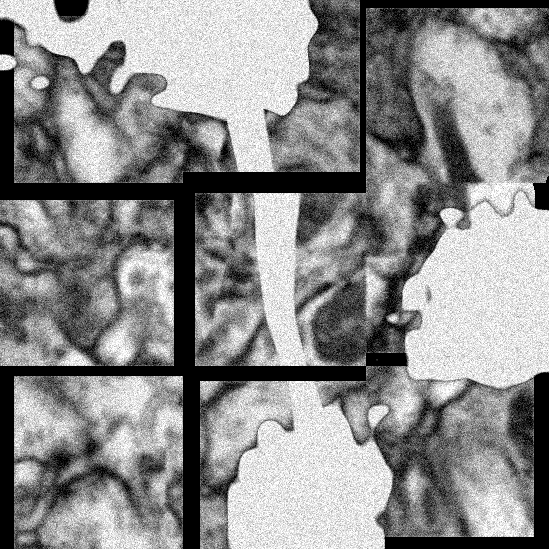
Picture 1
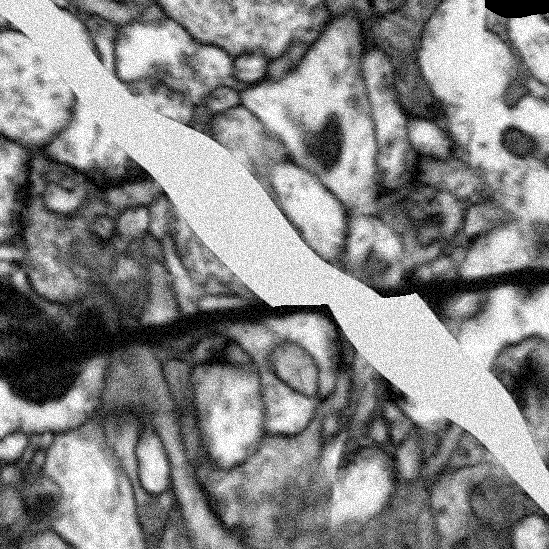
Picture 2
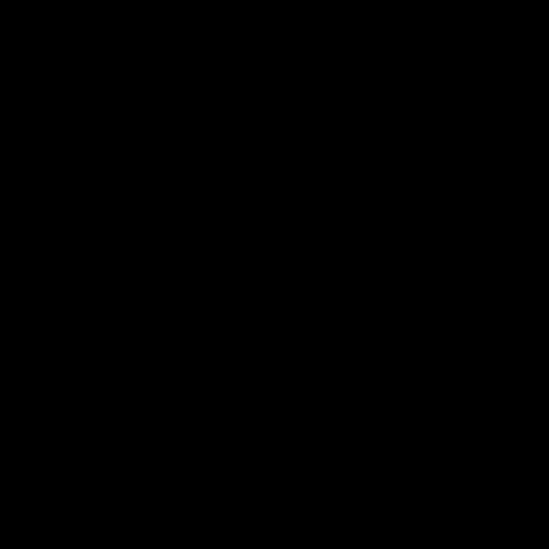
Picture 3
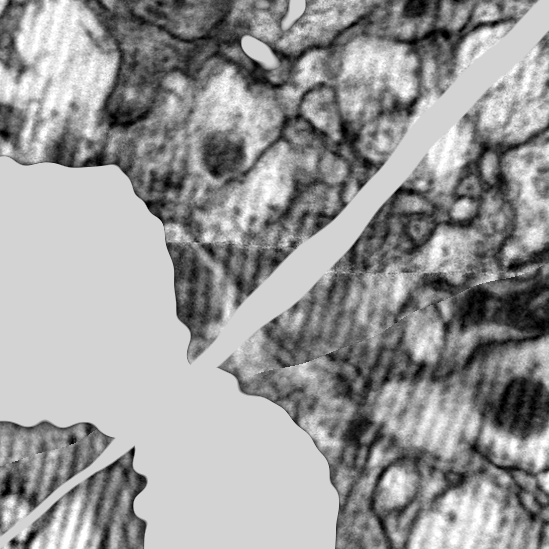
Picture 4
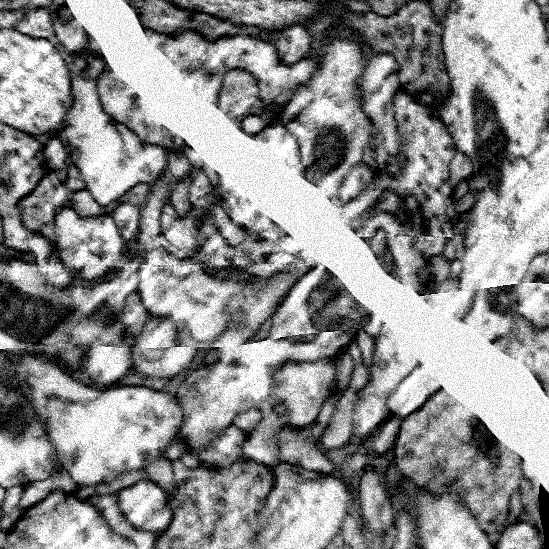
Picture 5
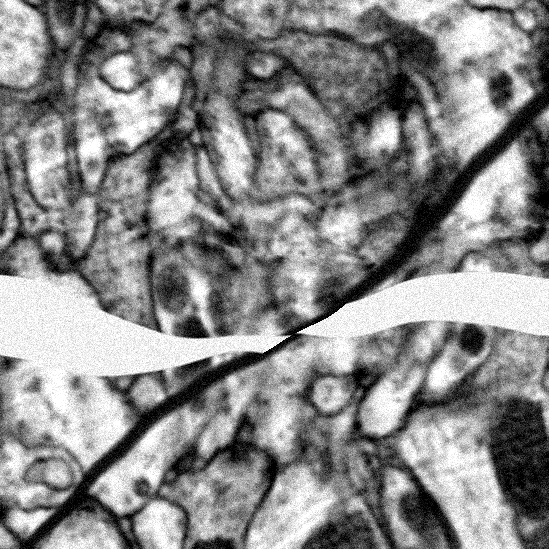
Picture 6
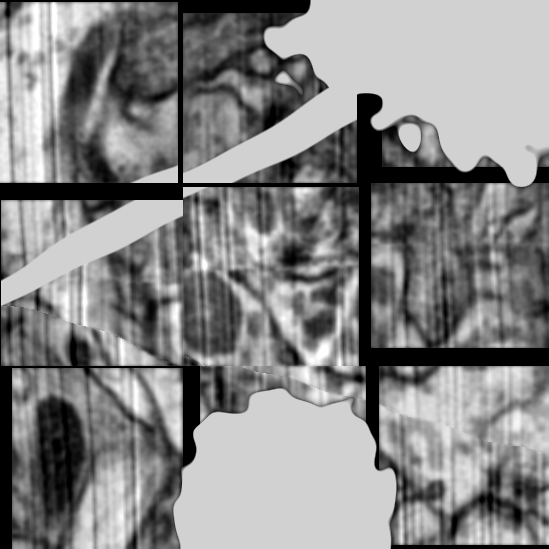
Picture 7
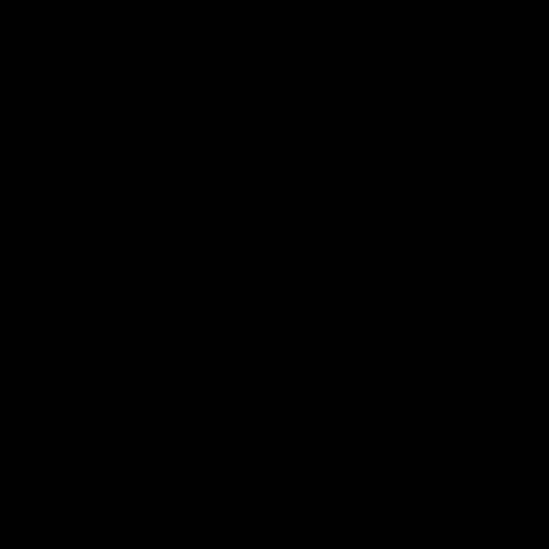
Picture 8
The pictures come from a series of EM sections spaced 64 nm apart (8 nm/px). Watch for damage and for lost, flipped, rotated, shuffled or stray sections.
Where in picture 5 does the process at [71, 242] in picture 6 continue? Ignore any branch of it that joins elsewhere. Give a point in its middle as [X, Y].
[80, 201]

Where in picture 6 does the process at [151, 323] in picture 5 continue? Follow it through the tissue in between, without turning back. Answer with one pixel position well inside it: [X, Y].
[147, 397]

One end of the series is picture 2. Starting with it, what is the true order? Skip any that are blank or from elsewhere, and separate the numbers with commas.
2, 4, 5, 1, 7, 6

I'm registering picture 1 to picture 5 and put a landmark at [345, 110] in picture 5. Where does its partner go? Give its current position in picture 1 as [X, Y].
[314, 141]

